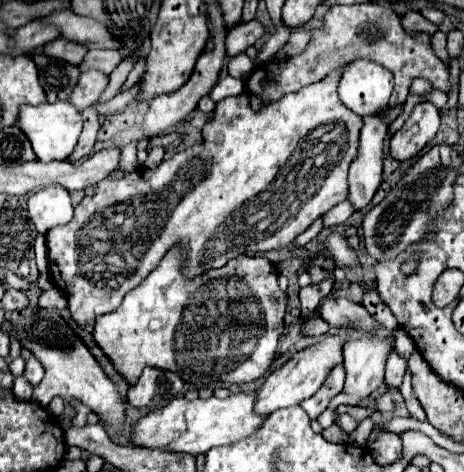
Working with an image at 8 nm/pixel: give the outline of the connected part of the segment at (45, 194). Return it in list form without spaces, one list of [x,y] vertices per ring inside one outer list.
[[[48,186],[28,196],[28,212],[36,230],[46,234],[52,226],[68,224],[72,220],[74,208],[68,190],[58,186]]]

